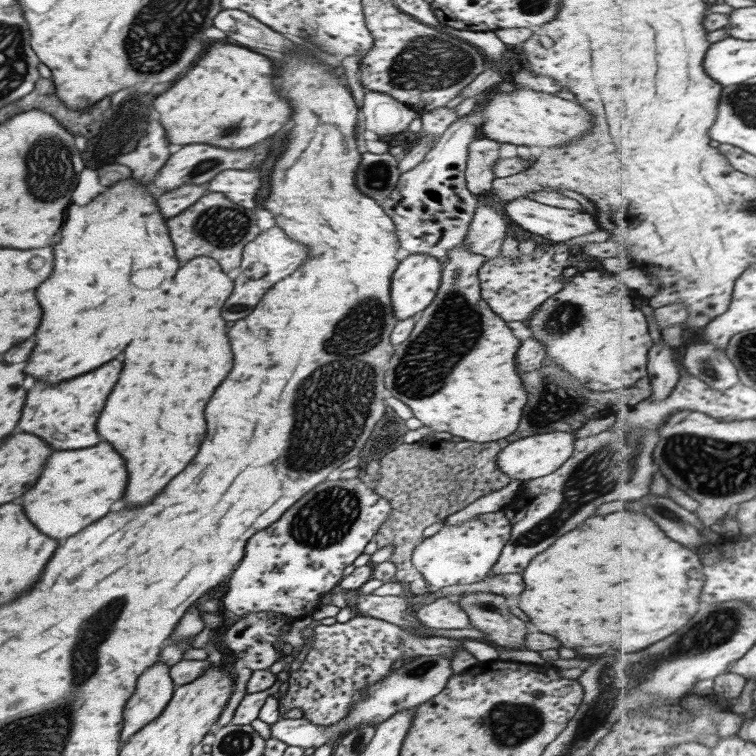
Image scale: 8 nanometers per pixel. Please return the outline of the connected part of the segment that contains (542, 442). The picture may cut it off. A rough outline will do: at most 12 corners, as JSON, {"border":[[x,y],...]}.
{"border":[[573,435],[519,438],[495,455],[503,474],[528,481],[571,456]]}

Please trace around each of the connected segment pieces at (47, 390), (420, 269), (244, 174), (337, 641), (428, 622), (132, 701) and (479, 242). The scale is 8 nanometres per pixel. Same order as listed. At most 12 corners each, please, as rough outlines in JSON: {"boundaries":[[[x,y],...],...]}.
{"boundaries":[[[117,360],[35,384],[17,428],[51,450],[95,446]],[[400,256],[389,286],[395,320],[429,307],[442,265]],[[247,170],[219,172],[205,193],[219,192],[241,208],[255,209],[261,180]],[[371,616],[313,628],[281,714],[331,725],[396,660],[445,656],[457,639]],[[440,597],[416,612],[431,630],[455,630],[469,623],[459,603]],[[158,660],[123,707],[119,746],[161,714],[175,689]],[[487,193],[462,240],[485,259],[499,255],[507,224]]]}

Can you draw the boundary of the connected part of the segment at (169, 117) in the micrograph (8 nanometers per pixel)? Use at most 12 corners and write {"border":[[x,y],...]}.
{"border":[[209,46],[153,100],[169,144],[243,150],[289,120],[265,56]]}

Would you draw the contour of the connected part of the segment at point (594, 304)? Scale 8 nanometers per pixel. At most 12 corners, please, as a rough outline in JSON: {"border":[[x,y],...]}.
{"border":[[609,266],[577,272],[525,320],[587,390],[649,374],[649,322]]}

